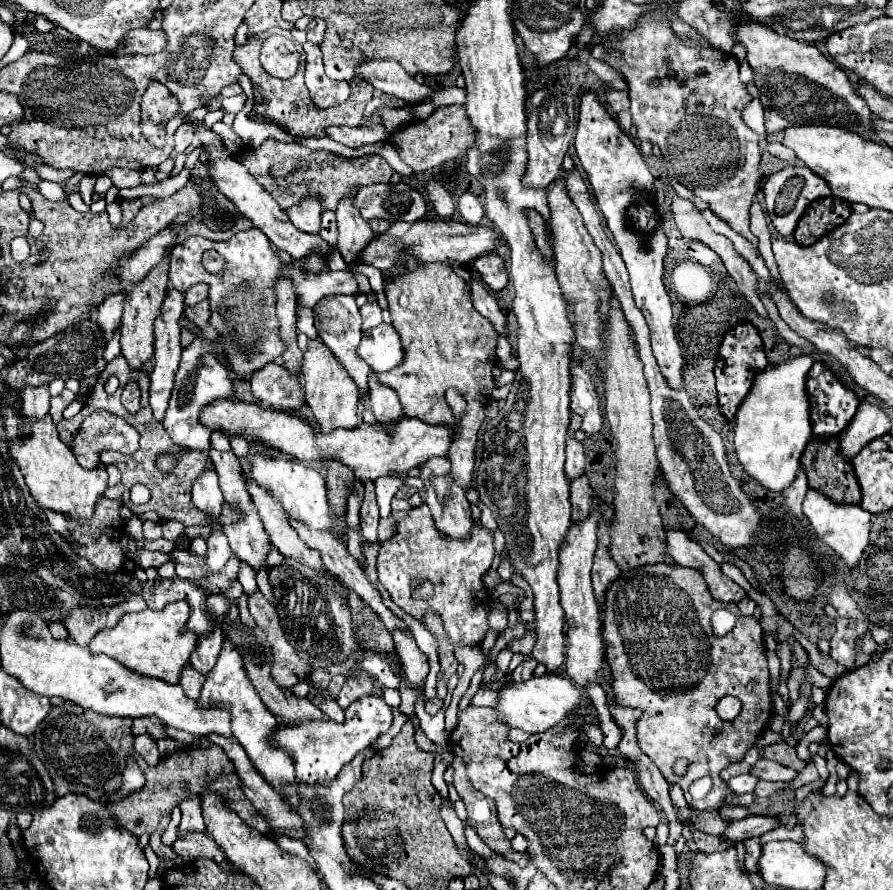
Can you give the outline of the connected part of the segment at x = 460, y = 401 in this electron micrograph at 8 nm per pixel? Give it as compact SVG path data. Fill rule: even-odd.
M448 388L446 390L446 402L448 402L454 418L462 418L464 416L464 412L466 412L466 400L464 400L464 396L456 388Z

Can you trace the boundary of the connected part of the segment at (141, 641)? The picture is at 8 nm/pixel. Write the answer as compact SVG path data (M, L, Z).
M186 600L170 602L164 610L144 610L138 614L124 614L116 626L100 630L88 644L92 654L106 654L132 672L168 680L170 684L178 682L180 668L188 664L192 648L196 648L198 636L186 628L190 616L190 606Z

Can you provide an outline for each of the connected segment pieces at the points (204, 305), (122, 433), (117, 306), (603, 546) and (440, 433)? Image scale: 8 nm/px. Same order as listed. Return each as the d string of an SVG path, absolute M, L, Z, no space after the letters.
M206 298L196 306L186 306L184 308L184 316L190 322L194 322L198 328L204 328L208 324L208 320L210 320L210 300Z
M92 412L80 426L72 440L72 454L84 468L96 468L100 464L100 450L132 454L139 448L140 435L124 418L110 412Z
M112 294L98 306L98 324L102 328L106 344L112 340L112 332L121 325L124 310L124 294Z
M604 506L602 520L598 526L598 550L596 550L594 566L592 566L592 588L594 588L594 596L598 600L600 610L604 610L604 604L606 604L606 590L610 588L608 584L612 584L620 574L614 560L610 560L610 556L608 556L608 544L610 544L608 520L610 520L610 516L612 516L612 510L608 506Z
M216 400L216 404L204 408L202 424L208 424L212 430L224 430L228 434L236 432L242 434L244 438L266 442L268 446L274 446L304 462L318 458L320 460L338 458L354 470L354 476L358 480L364 478L374 480L380 476L388 476L392 472L404 474L432 456L446 456L454 438L454 428L450 424L428 424L408 416L402 416L400 424L396 424L396 430L392 430L390 434L384 432L380 424L362 422L360 428L354 430L334 430L330 434L316 432L314 436L314 430L296 416L258 404L244 404L244 402L234 404L232 400Z

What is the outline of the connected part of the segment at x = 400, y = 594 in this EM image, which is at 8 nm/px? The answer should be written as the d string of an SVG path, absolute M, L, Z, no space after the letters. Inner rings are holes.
M428 506L412 508L396 528L396 534L382 542L376 570L380 584L390 592L394 604L398 604L412 618L422 622L426 612L440 616L444 632L450 636L452 644L480 644L488 632L488 590L482 582L486 570L494 558L492 532L472 520L472 530L468 538L444 536L430 518ZM412 580L430 580L434 594L430 598L416 598Z

